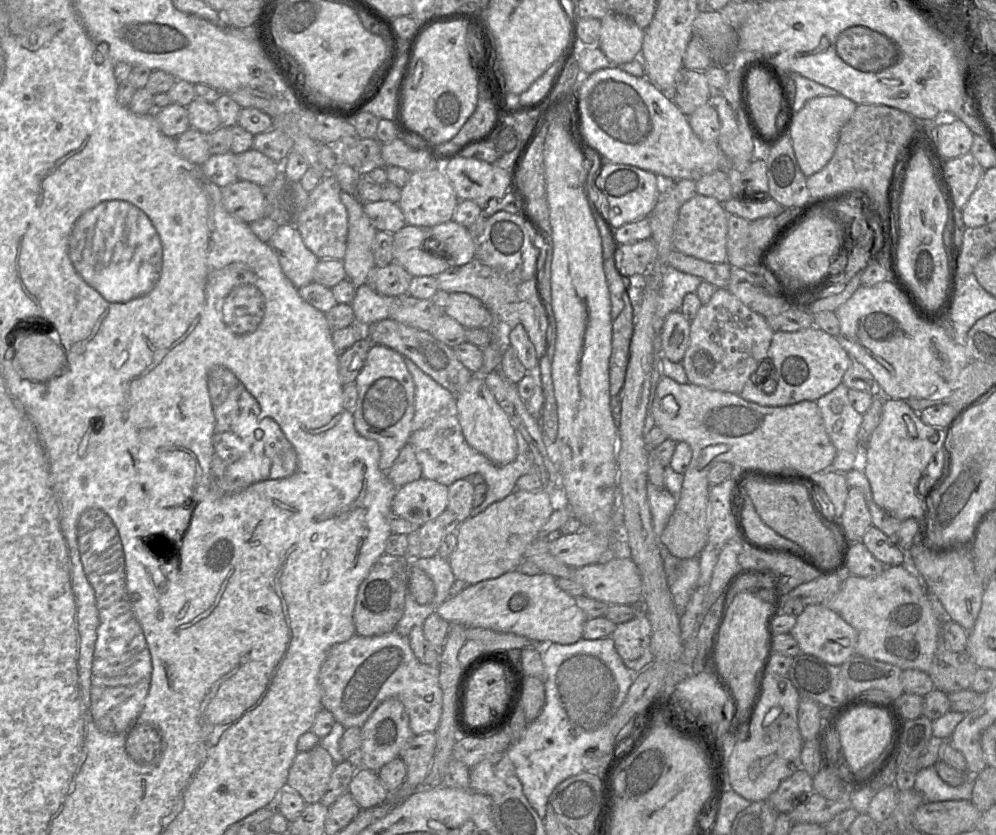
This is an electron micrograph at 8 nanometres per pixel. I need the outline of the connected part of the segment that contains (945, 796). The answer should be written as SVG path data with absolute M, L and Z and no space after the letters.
M934 765L919 770L914 783L914 789L923 795L925 802L971 800L973 787L974 777L969 774L962 785L949 785L940 778Z

